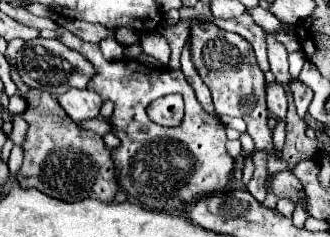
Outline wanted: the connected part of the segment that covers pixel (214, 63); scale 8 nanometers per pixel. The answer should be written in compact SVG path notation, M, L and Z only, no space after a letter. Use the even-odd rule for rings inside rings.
M195 23L189 33L189 49L191 49L191 59L205 81L205 85L213 93L213 103L217 115L241 115L247 123L247 133L253 137L257 149L269 149L271 159L269 159L269 173L283 171L287 165L283 159L275 157L271 133L267 127L267 103L265 103L265 77L263 71L259 69L255 57L253 57L253 47L249 41L245 41L237 33L229 33L219 29L215 23Z

